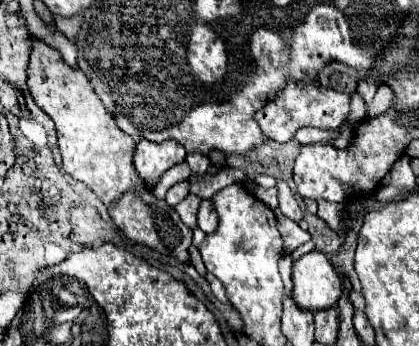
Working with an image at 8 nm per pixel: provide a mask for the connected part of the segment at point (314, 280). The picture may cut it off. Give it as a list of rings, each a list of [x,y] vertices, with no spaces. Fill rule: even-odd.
[[[316,250],[294,262],[292,282],[294,282],[292,298],[296,300],[296,306],[298,308],[308,308],[308,312],[314,312],[314,314],[320,312],[320,310],[332,308],[338,302],[338,298],[342,296],[342,280],[334,272],[334,268],[332,268],[330,260],[326,258],[326,254],[316,252]]]

